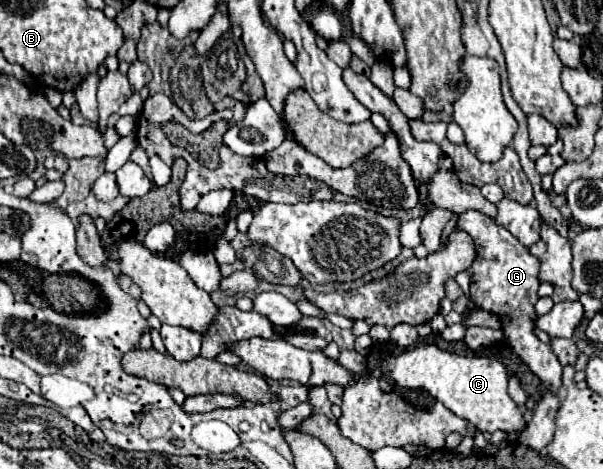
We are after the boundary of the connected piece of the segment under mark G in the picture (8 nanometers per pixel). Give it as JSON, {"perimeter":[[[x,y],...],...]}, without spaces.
{"perimeter":[[[468,210],[458,217],[457,228],[465,230],[477,244],[477,258],[471,266],[471,298],[481,310],[495,312],[503,322],[503,332],[509,338],[509,344],[513,352],[529,366],[529,370],[541,380],[543,396],[537,402],[537,408],[533,410],[533,420],[521,434],[521,444],[543,450],[551,440],[555,432],[555,412],[559,408],[559,388],[561,388],[561,370],[557,356],[549,348],[549,344],[543,344],[535,334],[535,302],[539,300],[539,260],[531,256],[529,248],[525,248],[509,230],[497,226],[489,216],[479,211]]]}

